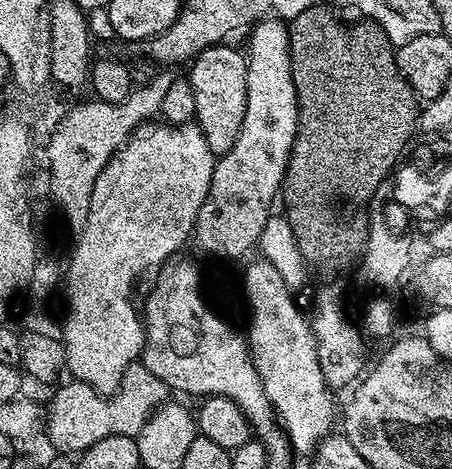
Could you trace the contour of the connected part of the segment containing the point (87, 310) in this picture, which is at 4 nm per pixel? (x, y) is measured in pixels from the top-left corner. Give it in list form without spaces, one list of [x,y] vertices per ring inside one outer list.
[[[145,123],[133,130],[132,134],[125,141],[125,144],[119,146],[114,154],[111,155],[110,161],[103,170],[100,171],[99,177],[95,181],[92,189],[91,209],[88,211],[87,222],[84,223],[82,229],[77,234],[78,242],[74,245],[74,250],[68,254],[67,269],[64,276],[64,308],[66,307],[66,322],[62,325],[62,333],[60,332],[60,340],[62,346],[66,348],[66,368],[65,372],[69,374],[75,381],[83,381],[88,383],[88,387],[92,387],[100,394],[109,395],[115,393],[118,389],[118,380],[126,372],[129,365],[135,364],[141,358],[142,347],[146,343],[146,330],[143,322],[140,320],[140,313],[134,310],[134,301],[130,296],[134,293],[134,284],[138,281],[138,276],[145,269],[151,271],[157,270],[166,264],[179,252],[178,249],[185,241],[191,240],[194,232],[194,224],[198,218],[200,207],[204,203],[204,199],[210,190],[212,183],[212,171],[214,170],[214,162],[216,154],[208,147],[208,143],[202,134],[202,128],[197,123],[189,124],[169,124],[169,123]]]

